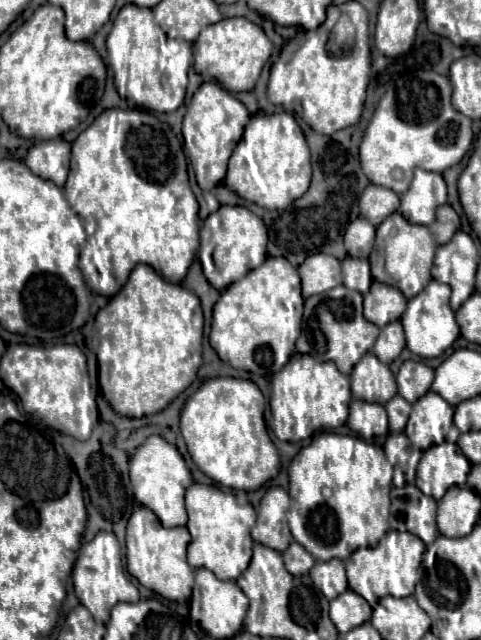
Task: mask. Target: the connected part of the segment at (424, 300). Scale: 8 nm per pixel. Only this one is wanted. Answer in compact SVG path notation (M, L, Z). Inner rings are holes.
M432 280L418 296L414 296L414 300L408 300L408 308L400 322L406 332L406 346L412 354L420 358L438 358L444 350L448 350L454 344L460 330L448 300L450 300L450 286L438 280Z

